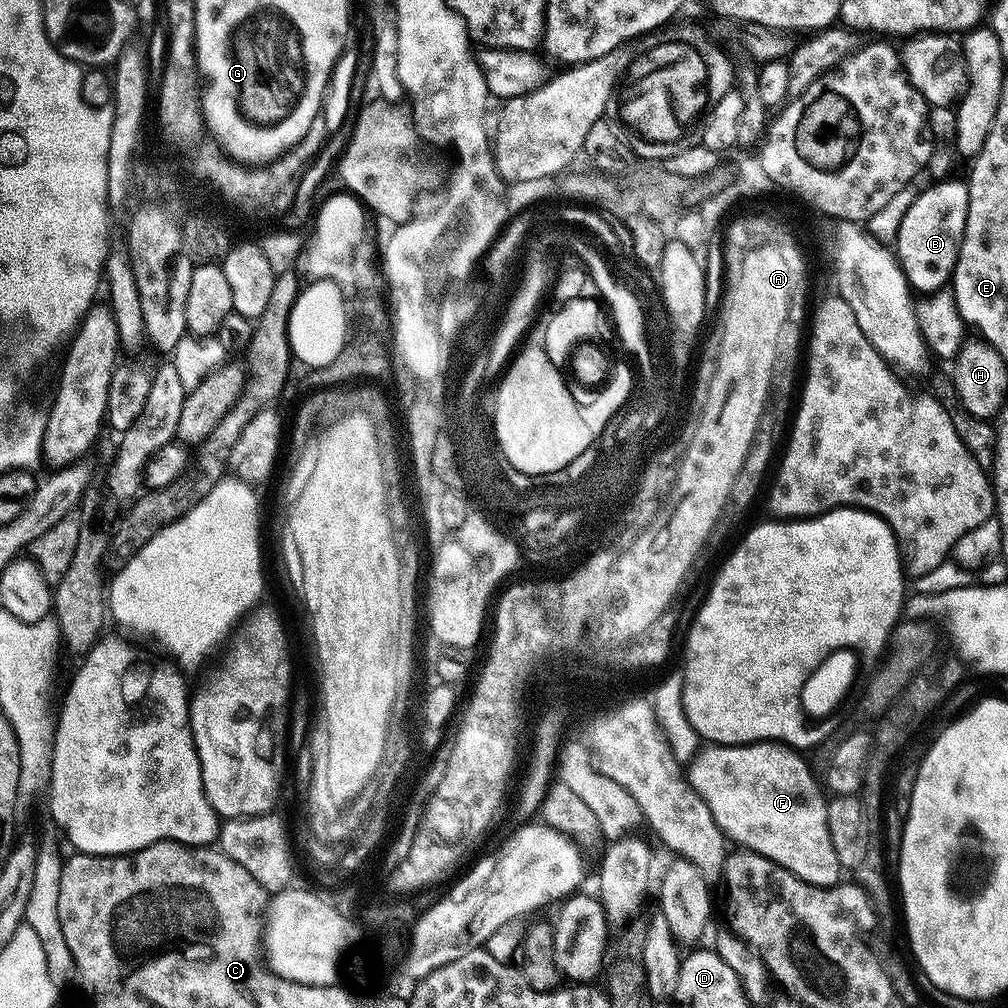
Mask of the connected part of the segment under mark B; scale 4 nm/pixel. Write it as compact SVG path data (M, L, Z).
M952 179L929 183L929 188L921 187L914 202L910 202L910 210L906 210L906 218L902 218L902 226L898 226L894 253L908 283L920 294L941 291L951 281L958 262L968 213L968 185L963 179Z

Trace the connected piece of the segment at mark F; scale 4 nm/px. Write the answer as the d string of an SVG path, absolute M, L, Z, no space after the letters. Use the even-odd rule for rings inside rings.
M763 740L757 744L717 744L696 753L695 760L687 765L686 775L700 797L710 806L714 822L718 822L733 845L749 848L762 854L778 866L793 872L802 882L810 882L819 888L832 888L842 880L838 854L834 854L834 842L830 842L830 830L826 822L828 800L821 781L803 760L801 753L775 740Z

